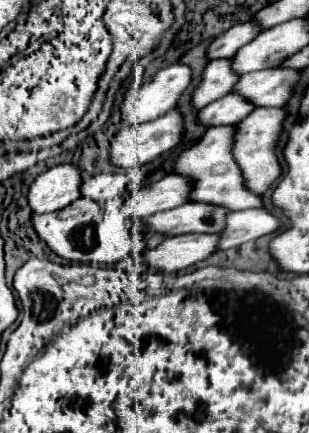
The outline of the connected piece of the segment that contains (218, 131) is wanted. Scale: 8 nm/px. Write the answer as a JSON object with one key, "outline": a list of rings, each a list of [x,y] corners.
{"outline":[[[221,125],[209,127],[203,139],[193,145],[191,149],[183,151],[175,163],[175,173],[189,175],[195,181],[195,189],[191,193],[191,201],[205,201],[205,203],[219,203],[231,207],[233,211],[263,207],[263,197],[253,193],[233,157],[233,143],[235,143],[235,125]]]}

